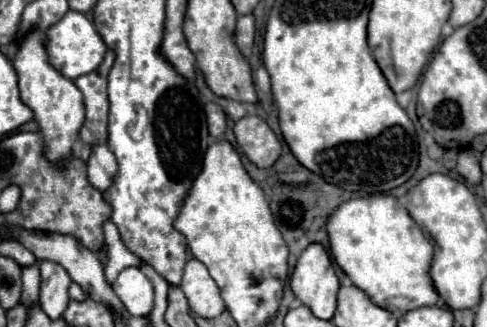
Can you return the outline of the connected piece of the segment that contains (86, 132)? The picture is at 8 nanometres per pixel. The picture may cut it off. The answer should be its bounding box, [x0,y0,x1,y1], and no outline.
[74,50,115,145]

